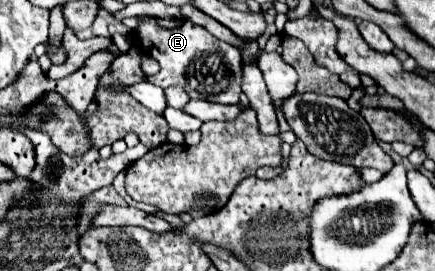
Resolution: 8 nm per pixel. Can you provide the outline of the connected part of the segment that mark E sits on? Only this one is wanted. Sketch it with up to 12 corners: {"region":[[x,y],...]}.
{"region":[[142,16],[148,82],[240,104],[242,56],[190,20]]}

